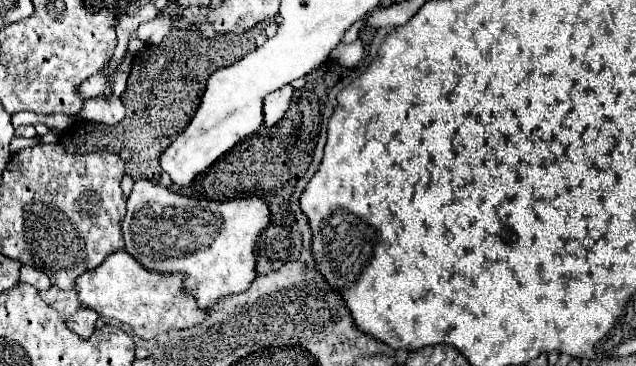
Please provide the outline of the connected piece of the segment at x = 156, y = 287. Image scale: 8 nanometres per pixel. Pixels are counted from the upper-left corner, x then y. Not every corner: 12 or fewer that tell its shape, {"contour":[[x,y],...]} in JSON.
{"contour":[[126,250],[78,276],[80,308],[142,340],[206,318],[180,274]]}

